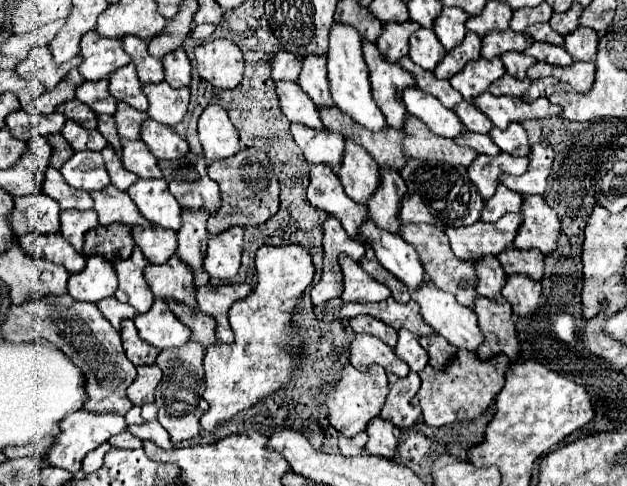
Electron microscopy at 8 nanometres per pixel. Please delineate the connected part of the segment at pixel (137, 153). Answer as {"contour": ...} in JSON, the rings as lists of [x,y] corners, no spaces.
{"contour":[[[122,139],[122,165],[138,177],[162,177],[156,157],[150,153],[144,141]]]}

